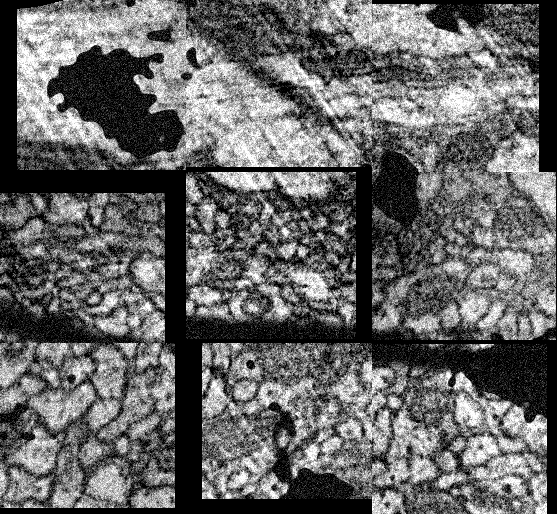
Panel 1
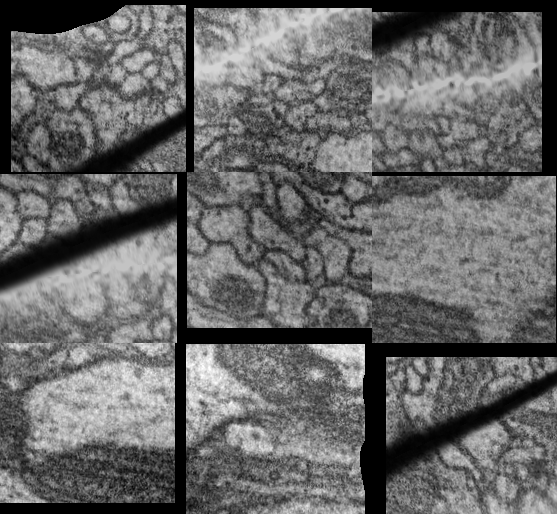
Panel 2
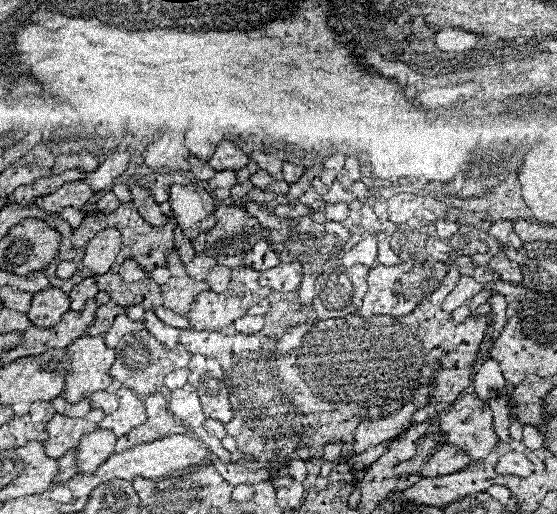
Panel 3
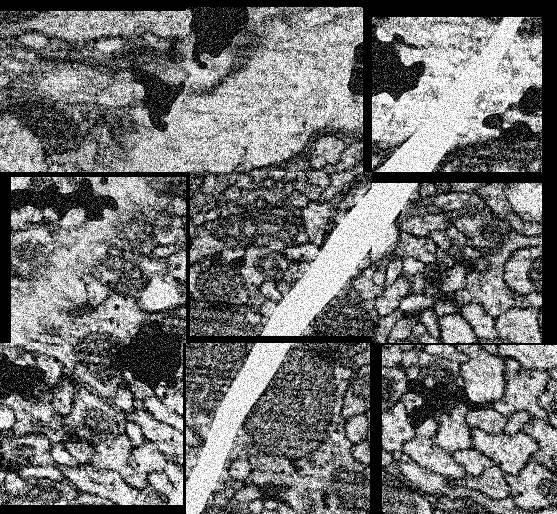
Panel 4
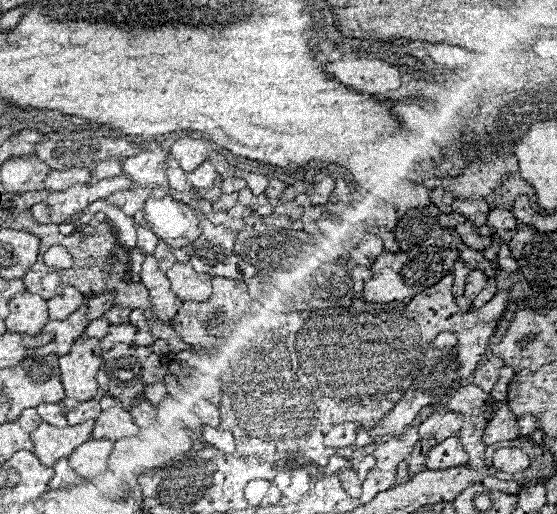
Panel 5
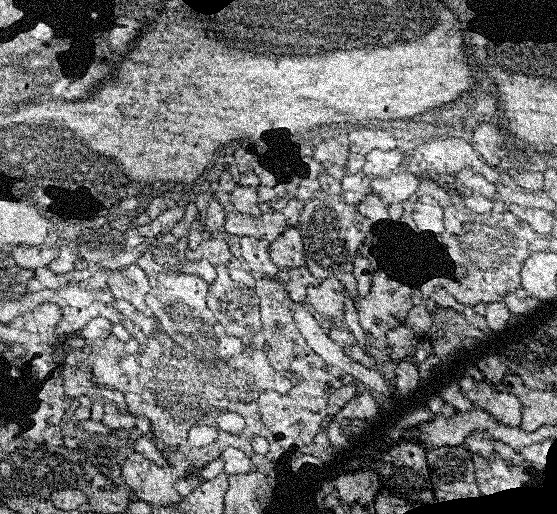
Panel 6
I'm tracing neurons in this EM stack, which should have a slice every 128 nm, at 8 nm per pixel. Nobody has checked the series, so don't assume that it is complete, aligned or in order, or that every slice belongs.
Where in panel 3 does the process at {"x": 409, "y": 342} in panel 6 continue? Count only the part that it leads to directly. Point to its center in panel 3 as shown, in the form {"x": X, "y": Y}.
{"x": 291, "y": 394}

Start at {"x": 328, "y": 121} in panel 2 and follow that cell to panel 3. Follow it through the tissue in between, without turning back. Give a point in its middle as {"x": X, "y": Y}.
{"x": 527, "y": 232}

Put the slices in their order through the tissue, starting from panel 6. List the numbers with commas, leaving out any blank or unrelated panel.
6, 2, 3, 5, 4, 1

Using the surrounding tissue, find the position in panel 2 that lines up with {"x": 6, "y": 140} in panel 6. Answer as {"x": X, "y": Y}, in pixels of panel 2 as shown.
{"x": 332, "y": 397}

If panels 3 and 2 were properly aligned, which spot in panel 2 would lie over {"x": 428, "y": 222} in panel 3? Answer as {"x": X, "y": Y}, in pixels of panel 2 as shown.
{"x": 220, "y": 131}

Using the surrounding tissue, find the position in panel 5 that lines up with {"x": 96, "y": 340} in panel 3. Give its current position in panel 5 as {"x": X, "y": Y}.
{"x": 80, "y": 348}

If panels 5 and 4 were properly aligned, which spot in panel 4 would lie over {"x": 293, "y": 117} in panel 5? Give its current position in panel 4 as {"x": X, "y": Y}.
{"x": 232, "y": 115}

